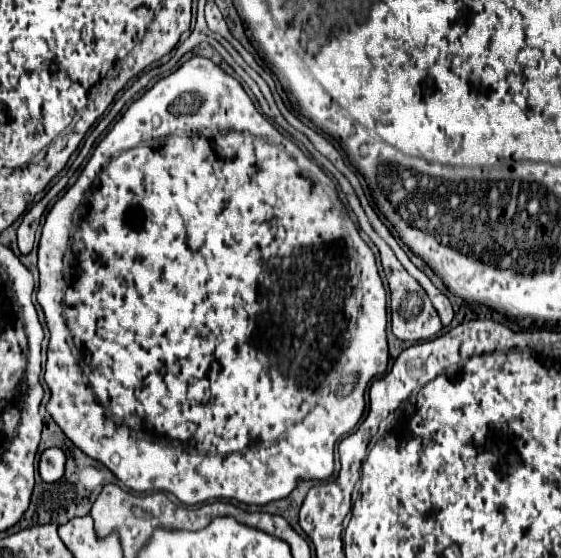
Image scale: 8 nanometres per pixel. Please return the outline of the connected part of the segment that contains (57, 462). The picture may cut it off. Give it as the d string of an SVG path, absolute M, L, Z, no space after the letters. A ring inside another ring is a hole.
M47 448L39 458L39 474L45 482L57 482L63 476L65 452L61 448Z

